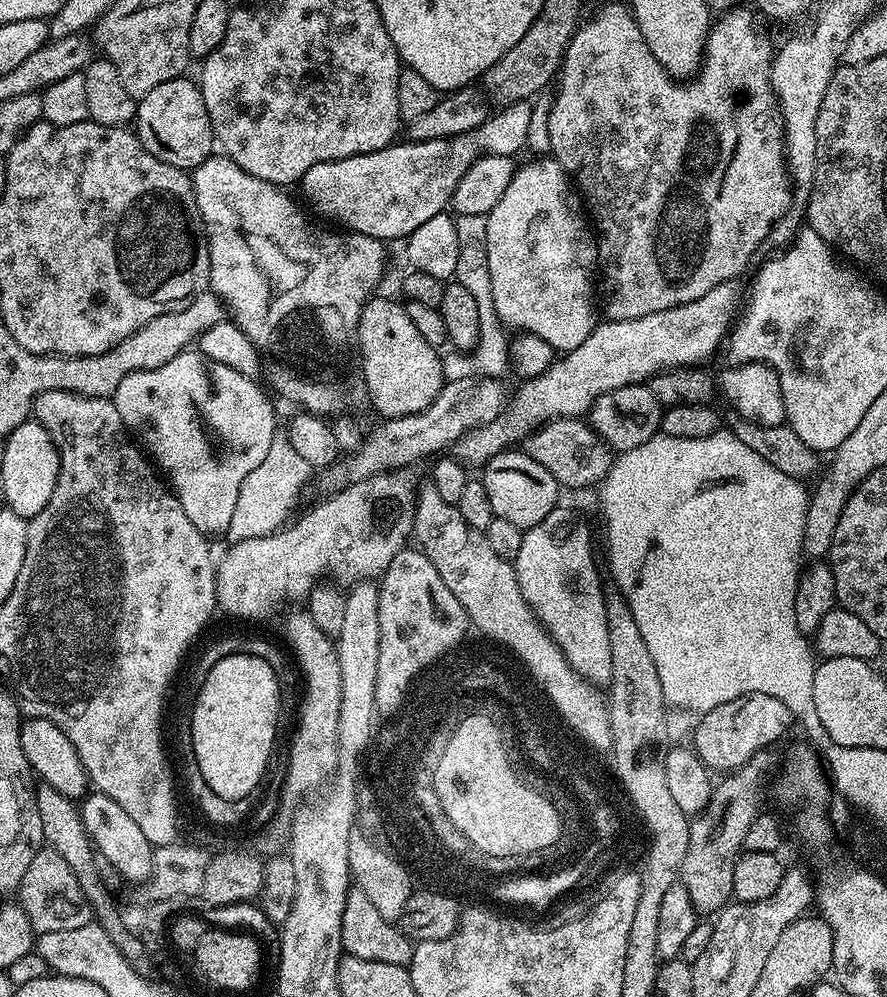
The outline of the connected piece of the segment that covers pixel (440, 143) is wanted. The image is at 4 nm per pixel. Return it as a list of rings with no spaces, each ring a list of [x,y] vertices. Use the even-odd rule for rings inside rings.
[[[433,140],[426,144],[415,142],[393,142],[388,147],[372,152],[369,156],[351,156],[341,160],[327,160],[321,164],[310,166],[306,170],[302,187],[304,196],[324,216],[329,216],[350,232],[361,232],[372,236],[375,240],[391,242],[403,241],[422,222],[434,218],[434,214],[445,211],[452,203],[452,195],[462,182],[466,170],[470,170],[477,158],[471,153],[471,143],[468,140]],[[416,168],[456,168],[456,172],[428,172],[428,176],[416,176]]]

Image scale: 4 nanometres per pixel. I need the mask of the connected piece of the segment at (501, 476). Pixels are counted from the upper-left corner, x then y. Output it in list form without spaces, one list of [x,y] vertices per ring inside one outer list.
[[[524,450],[499,452],[482,468],[482,479],[486,486],[486,494],[490,497],[492,515],[495,518],[506,518],[513,526],[525,530],[538,526],[558,506],[556,500],[562,493],[562,486],[539,462],[528,456]]]

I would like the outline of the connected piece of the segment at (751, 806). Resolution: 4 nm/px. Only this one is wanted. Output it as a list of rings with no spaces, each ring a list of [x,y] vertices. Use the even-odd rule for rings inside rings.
[[[772,750],[755,752],[741,768],[727,773],[721,779],[724,781],[713,787],[708,804],[689,823],[690,842],[686,846],[686,858],[682,858],[679,883],[697,913],[719,913],[733,899],[734,866],[742,855],[746,834],[750,834],[750,822],[762,811],[764,787],[777,764],[778,756],[776,760]]]

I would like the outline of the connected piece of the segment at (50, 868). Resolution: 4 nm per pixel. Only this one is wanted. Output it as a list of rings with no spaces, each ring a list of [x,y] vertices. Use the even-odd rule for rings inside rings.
[[[47,846],[41,847],[30,862],[30,870],[26,870],[26,878],[22,878],[18,889],[18,903],[26,918],[30,918],[32,931],[36,934],[54,930],[78,930],[78,926],[86,926],[94,920],[92,907],[88,904],[74,870],[66,866],[66,858],[62,858],[62,854]]]

